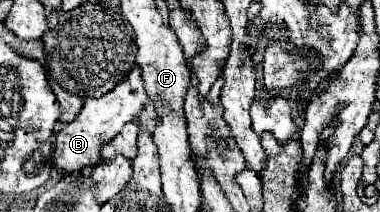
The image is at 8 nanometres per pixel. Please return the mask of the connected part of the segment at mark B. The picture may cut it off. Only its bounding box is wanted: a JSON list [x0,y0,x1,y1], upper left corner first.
[54,67,158,173]

